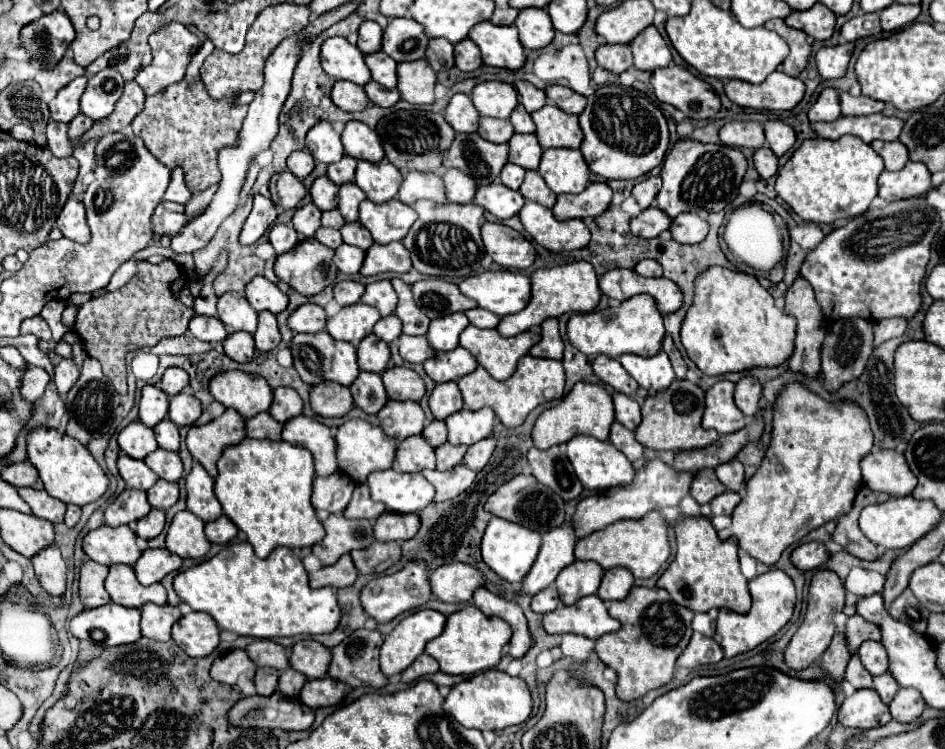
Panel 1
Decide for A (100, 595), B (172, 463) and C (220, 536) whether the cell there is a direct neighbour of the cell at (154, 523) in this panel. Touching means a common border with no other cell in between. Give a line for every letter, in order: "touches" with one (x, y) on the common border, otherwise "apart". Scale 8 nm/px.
A: apart
B: apart
C: apart

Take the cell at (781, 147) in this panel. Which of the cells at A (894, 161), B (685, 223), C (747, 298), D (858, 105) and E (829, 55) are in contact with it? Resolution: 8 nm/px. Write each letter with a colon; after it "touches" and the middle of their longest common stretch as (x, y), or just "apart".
A: apart
B: apart
C: apart
D: apart
E: apart

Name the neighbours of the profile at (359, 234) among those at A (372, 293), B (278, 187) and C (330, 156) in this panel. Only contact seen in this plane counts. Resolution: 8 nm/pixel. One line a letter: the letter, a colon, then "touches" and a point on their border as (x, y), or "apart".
A: apart
B: apart
C: apart

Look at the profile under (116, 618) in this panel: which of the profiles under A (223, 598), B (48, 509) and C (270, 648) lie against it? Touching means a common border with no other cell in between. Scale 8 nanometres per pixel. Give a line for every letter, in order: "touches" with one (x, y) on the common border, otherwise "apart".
A: apart
B: apart
C: apart

